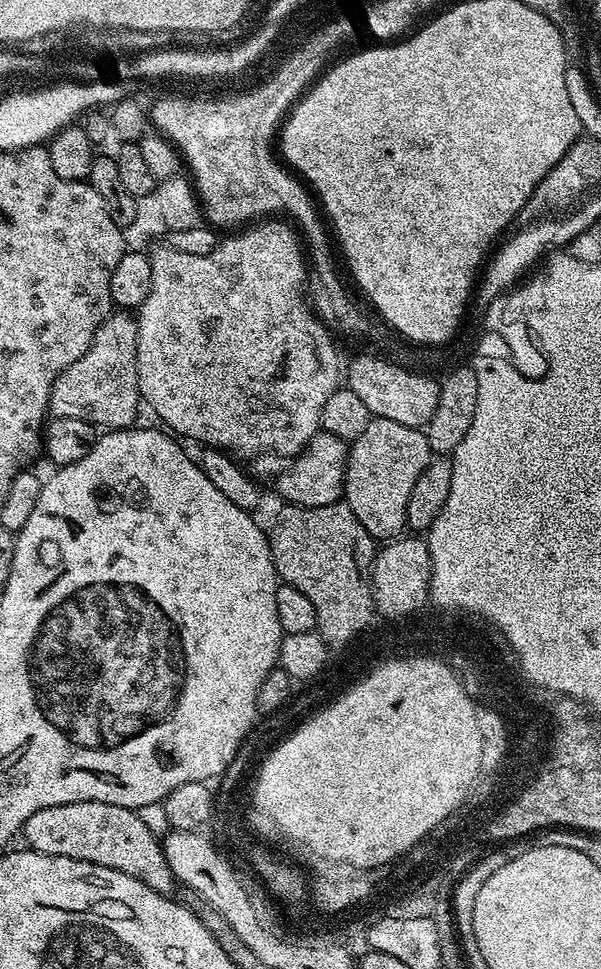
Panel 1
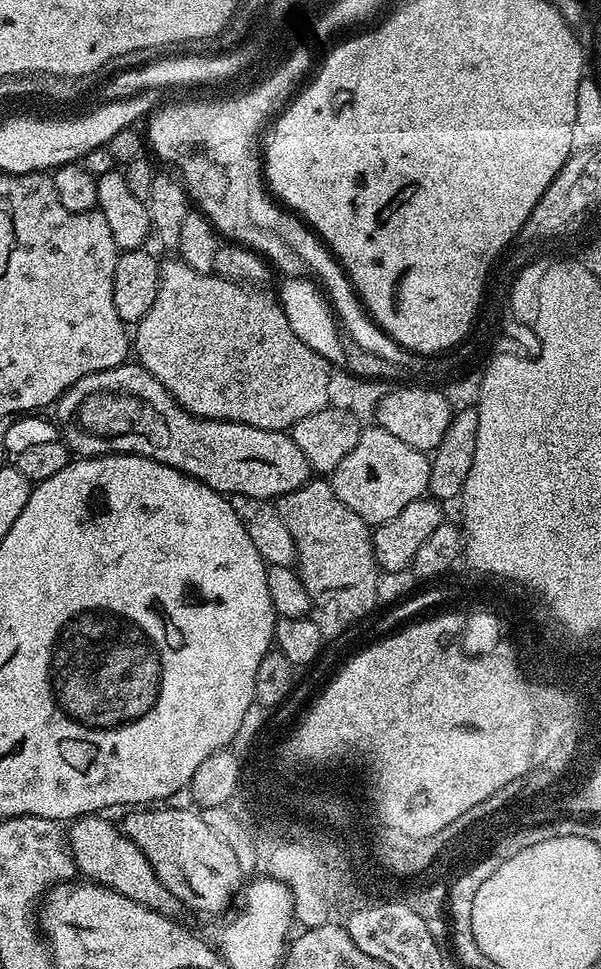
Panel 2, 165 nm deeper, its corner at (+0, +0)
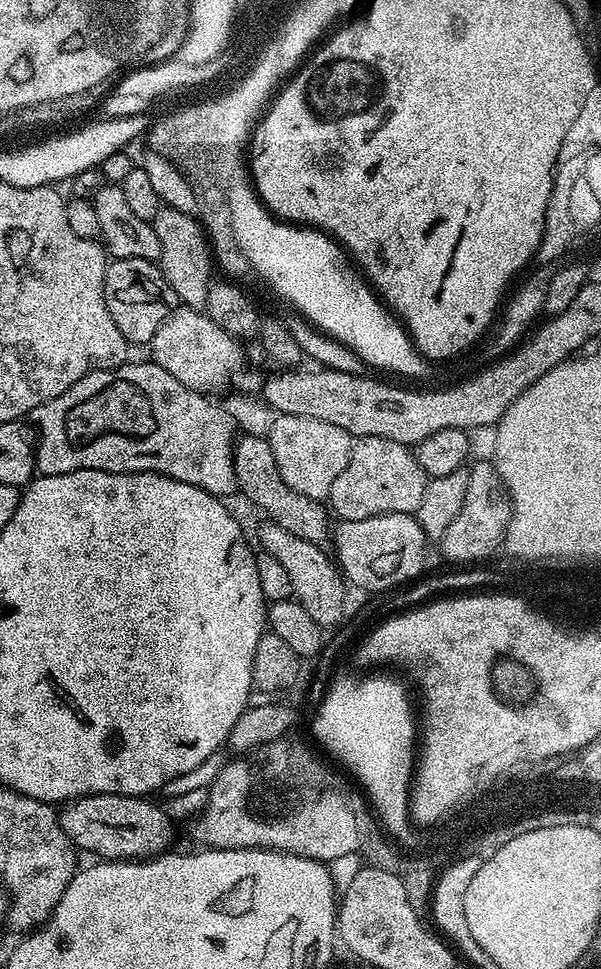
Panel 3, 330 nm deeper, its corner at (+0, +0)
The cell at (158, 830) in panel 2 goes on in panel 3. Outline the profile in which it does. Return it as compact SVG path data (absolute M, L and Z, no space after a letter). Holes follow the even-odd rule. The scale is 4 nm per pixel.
M94 794L93 796L80 796L76 800L67 801L59 809L58 819L62 830L66 834L66 838L70 838L73 848L79 850L81 853L93 852L93 857L99 858L101 861L106 860L146 860L153 856L161 855L173 847L172 844L172 820L159 808L156 804L151 804L151 799L143 796L123 796L122 794Z

